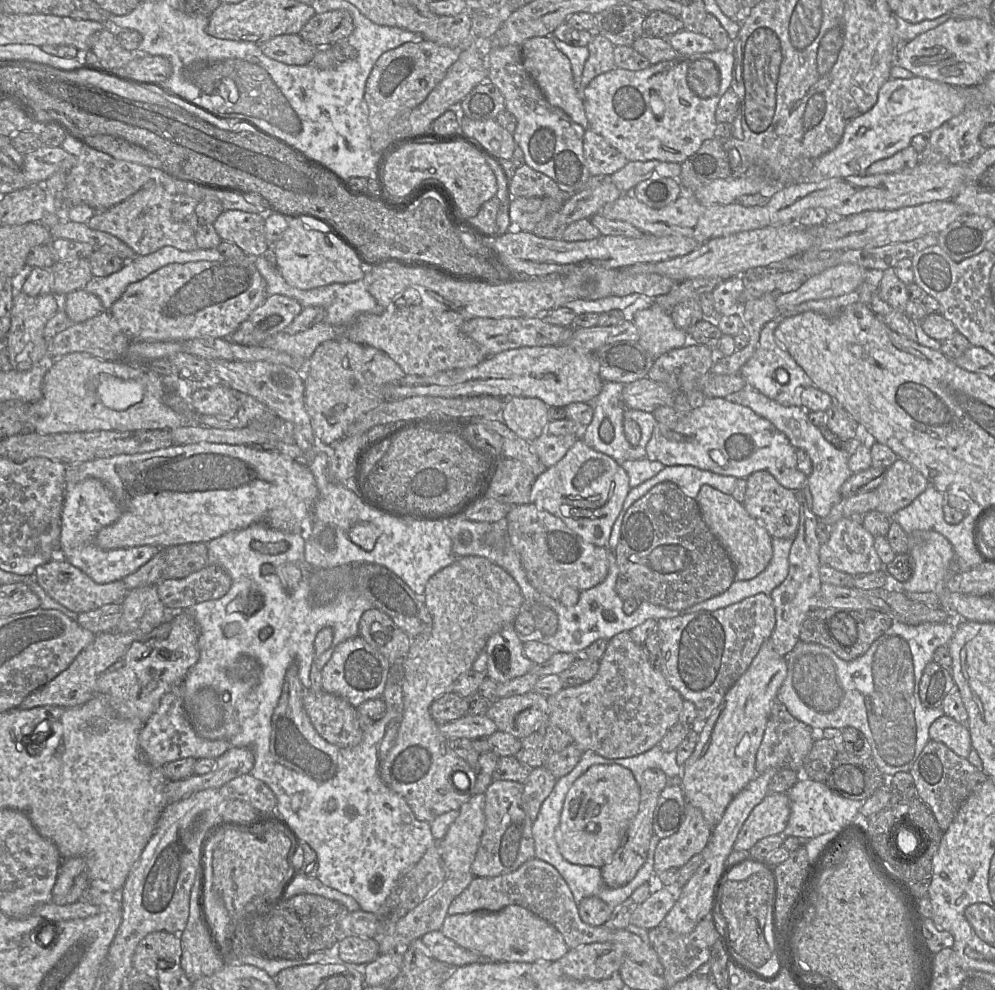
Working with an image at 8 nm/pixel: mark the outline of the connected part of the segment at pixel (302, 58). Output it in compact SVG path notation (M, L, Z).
M283 34L260 44L260 49L269 58L287 65L307 65L318 47L305 42L299 34Z

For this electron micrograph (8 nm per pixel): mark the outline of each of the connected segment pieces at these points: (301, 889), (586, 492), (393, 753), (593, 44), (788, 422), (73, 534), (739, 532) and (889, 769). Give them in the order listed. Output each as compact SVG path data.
M295 871L294 876L287 883L279 901L286 900L297 894L315 894L334 900L342 904L348 912L356 912L360 910L359 904L353 897L343 894L331 887L325 886L316 877L308 878Z
M579 438L559 462L536 477L530 499L537 508L560 518L585 542L598 547L607 547L613 524L630 489L629 477L621 465L610 456L589 447L582 438Z
M481 556L456 557L450 565L428 580L423 596L432 625L429 631L411 638L410 649L402 661L403 718L395 744L381 764L380 776L386 786L405 799L418 821L431 823L444 813L459 811L470 799L471 788L460 793L452 786L451 777L457 770L456 767L468 764L453 752L450 740L441 734L440 725L431 717L430 706L438 697L451 691L452 685L460 676L472 669L474 661L485 650L487 640L493 634L513 624L525 608L525 600L515 580L504 569Z
M594 33L587 47L589 57L584 64L583 73L578 82L580 91L598 75L616 68L613 54L615 46L606 37Z
M747 385L725 398L728 401L749 407L784 433L795 448L803 449L808 453L812 462L812 472L807 477L806 484L813 498L812 512L818 519L827 516L831 508L840 501L840 489L852 474L848 467L847 452L835 447L823 437L820 429L811 423L808 411L803 407L781 405Z
M98 479L66 481L60 492L60 500L60 531L53 560L69 563L94 582L105 584L120 581L149 561L160 550L151 545L105 550L92 543L94 535L101 528L112 524L121 515L121 509L108 489Z
M703 485L696 501L706 526L727 551L734 565L735 580L750 580L760 574L773 555L772 538L767 530L746 512L743 504L737 502L732 494Z
M893 621L890 628L873 642L867 652L853 661L840 659L833 651L820 644L799 640L784 656L787 676L777 697L793 717L811 727L815 733L826 728L846 727L861 731L870 744L872 758L887 778L898 772L909 772L930 741L931 724L944 715L942 706L928 708L923 705L919 696L920 679L926 665L933 660L935 650L949 643L955 628L956 625L947 622L912 626Z

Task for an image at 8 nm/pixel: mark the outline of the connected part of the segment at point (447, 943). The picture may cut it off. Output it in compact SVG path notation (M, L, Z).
M440 931L428 932L420 939L433 958L450 967L488 961L479 954L459 946L449 938L445 937Z

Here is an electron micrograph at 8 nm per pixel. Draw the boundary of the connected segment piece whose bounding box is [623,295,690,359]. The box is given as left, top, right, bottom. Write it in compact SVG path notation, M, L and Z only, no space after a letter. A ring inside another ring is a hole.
M641 295L623 312L625 320L632 320L638 328L638 342L657 359L672 349L684 347L690 341L690 335L677 328L671 313L656 304L654 299L655 297Z

